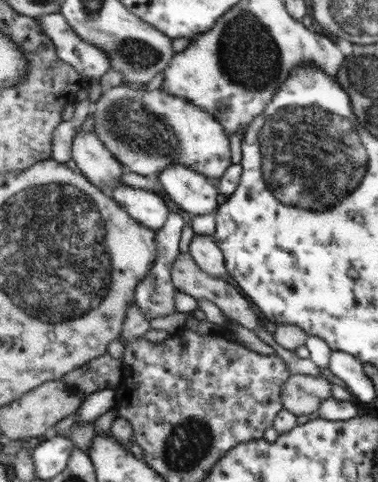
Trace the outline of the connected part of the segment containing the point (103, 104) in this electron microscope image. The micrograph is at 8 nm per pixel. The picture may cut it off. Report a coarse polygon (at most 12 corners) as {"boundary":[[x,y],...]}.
{"boundary":[[130,84],[91,132],[147,178],[181,162],[221,179],[230,140],[205,108]]}

